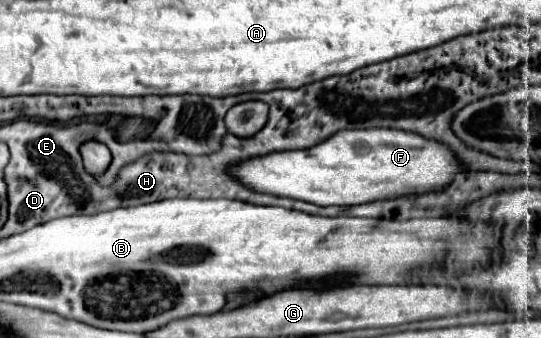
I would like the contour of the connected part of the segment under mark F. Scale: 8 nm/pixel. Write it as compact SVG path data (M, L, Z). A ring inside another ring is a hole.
M368 128L336 132L322 144L306 150L270 152L240 160L238 164L228 166L226 174L260 194L304 200L316 206L354 206L390 196L440 190L466 174L466 170L446 146L434 144L434 140L404 130ZM286 162L288 182L284 180Z

